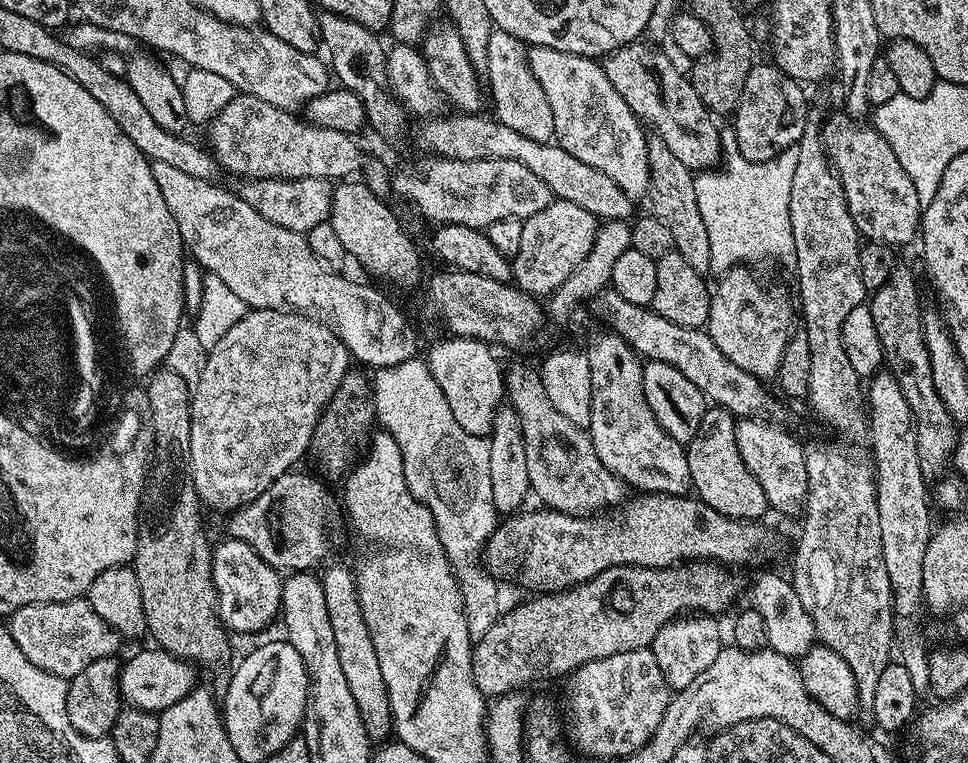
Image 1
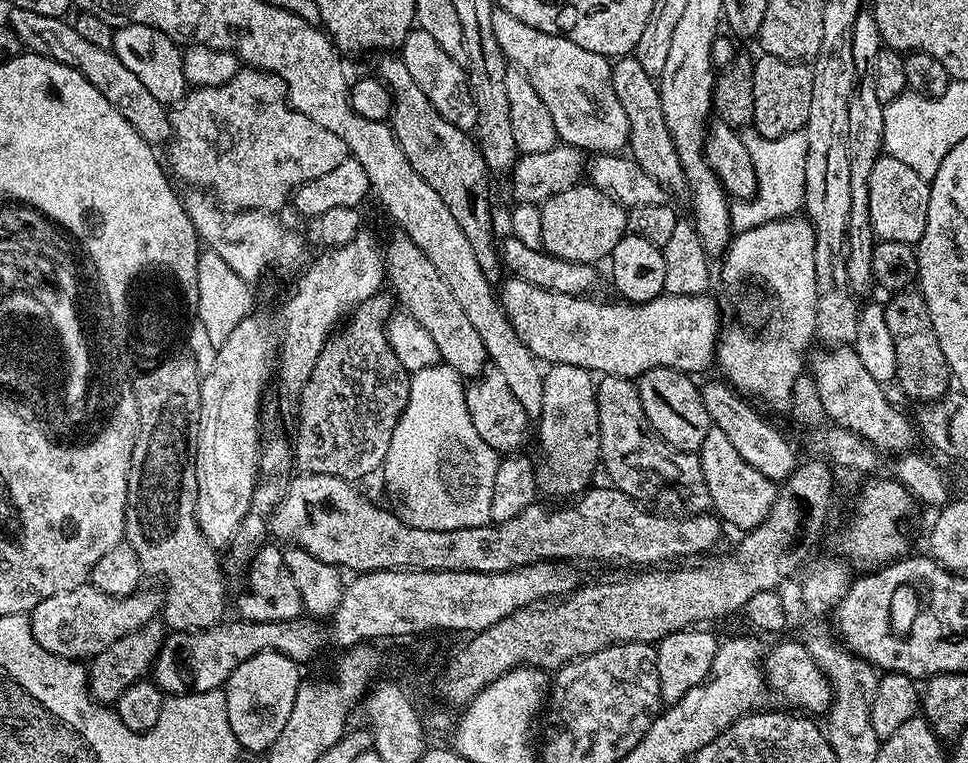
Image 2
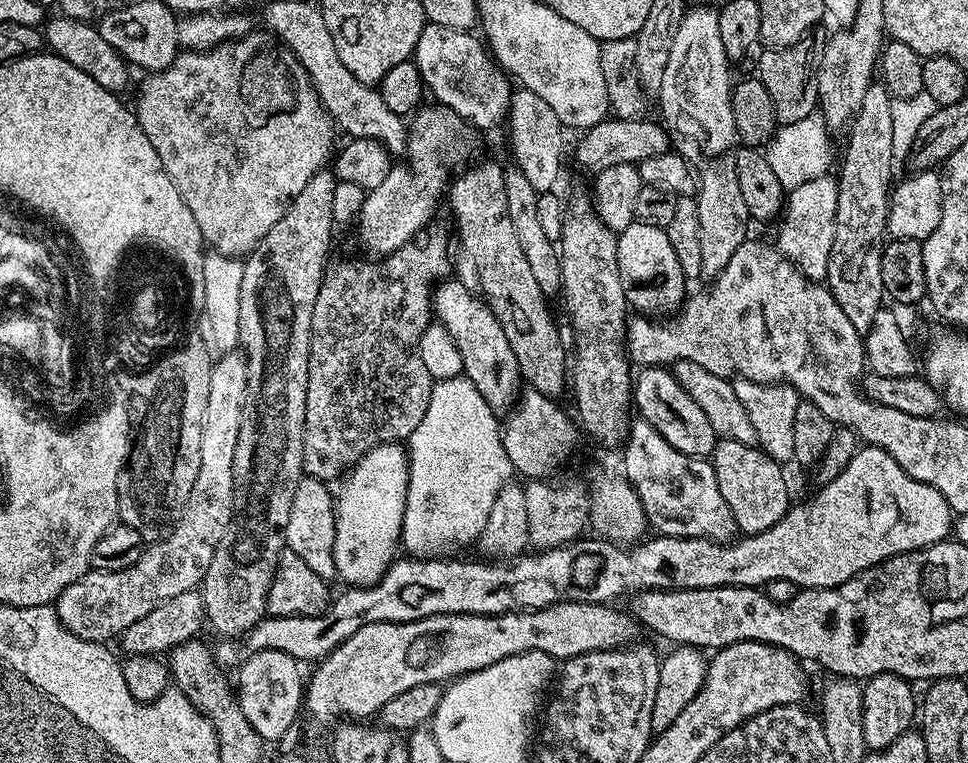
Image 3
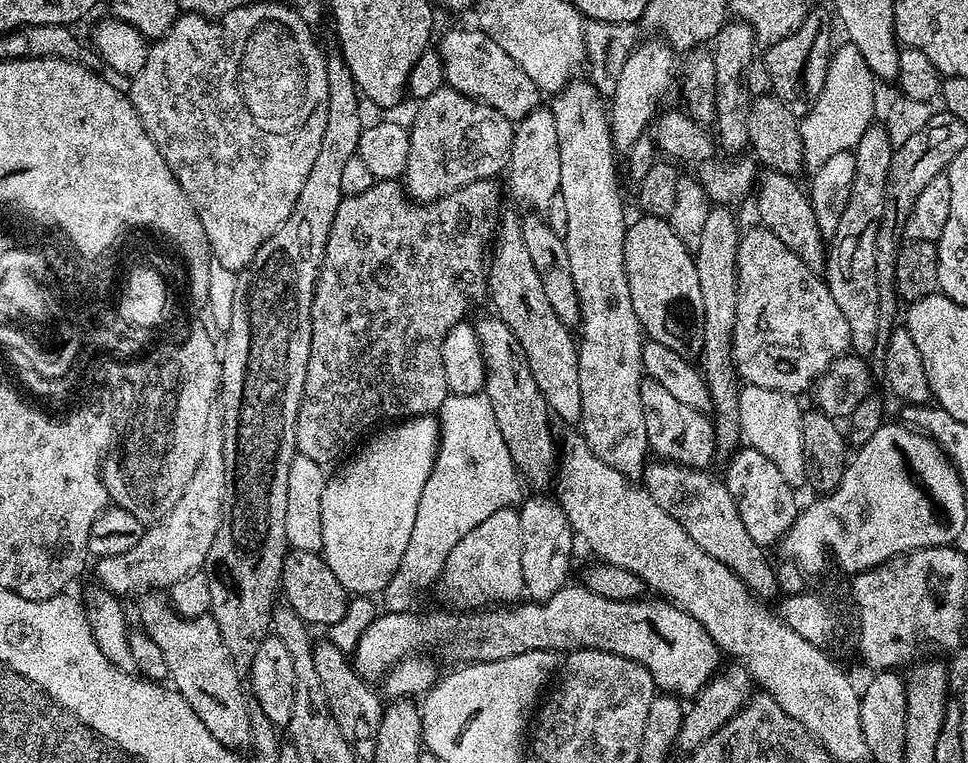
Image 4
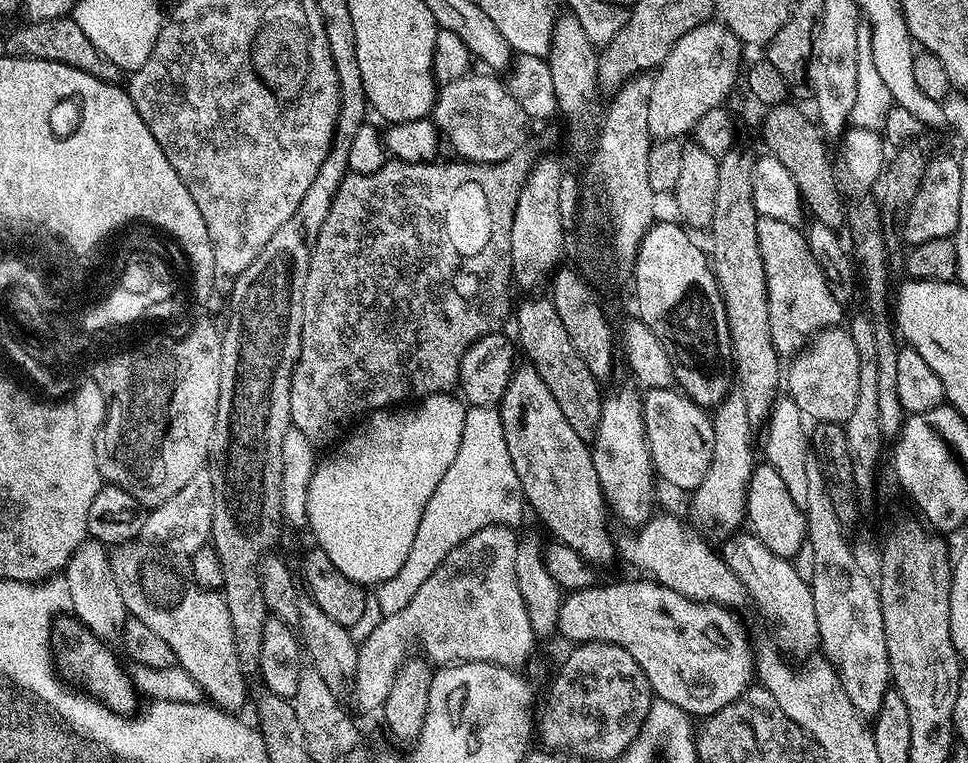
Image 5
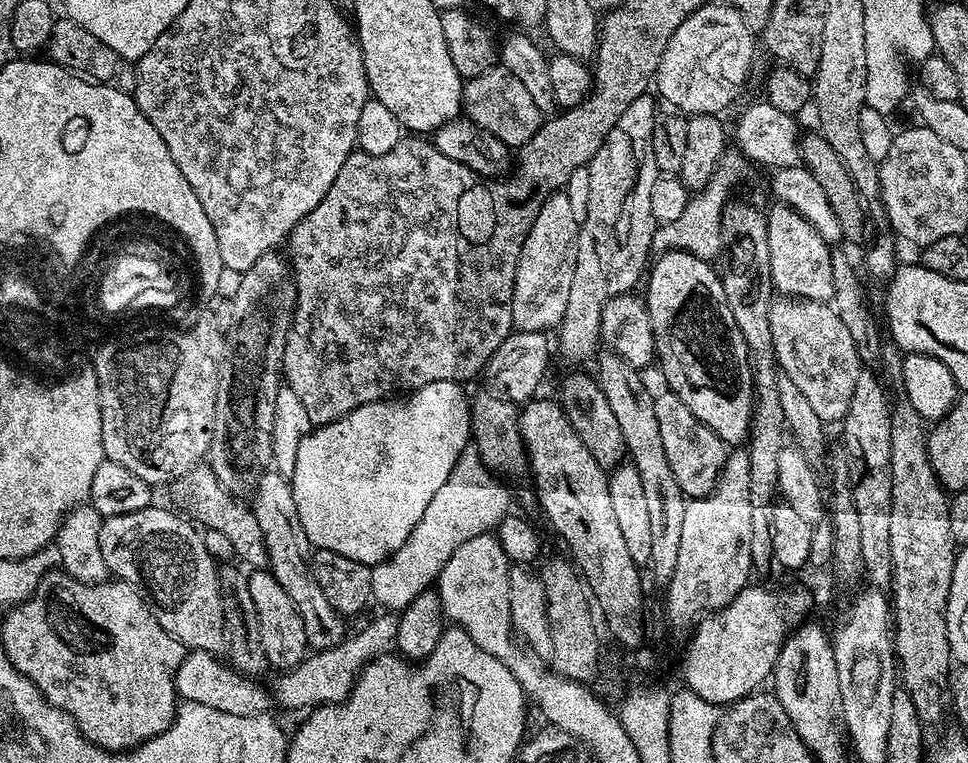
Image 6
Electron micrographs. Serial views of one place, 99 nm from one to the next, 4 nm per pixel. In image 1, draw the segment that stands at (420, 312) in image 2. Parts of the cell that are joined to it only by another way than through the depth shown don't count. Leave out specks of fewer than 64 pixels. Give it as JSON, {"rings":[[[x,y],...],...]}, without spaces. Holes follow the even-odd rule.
{"rings":[[[345,179],[333,187],[330,222],[345,253],[351,259],[353,256],[370,275],[377,276],[372,278],[389,280],[400,288],[412,288],[420,280],[420,256],[411,238],[400,229],[400,220],[392,213],[388,202],[359,179]]]}

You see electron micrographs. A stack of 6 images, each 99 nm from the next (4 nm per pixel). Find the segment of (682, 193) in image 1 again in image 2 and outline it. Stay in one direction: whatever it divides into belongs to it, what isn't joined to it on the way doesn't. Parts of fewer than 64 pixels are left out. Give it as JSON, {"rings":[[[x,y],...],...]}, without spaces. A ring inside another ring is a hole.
{"rings":[[[629,54],[619,57],[612,64],[611,85],[614,86],[614,94],[617,95],[618,102],[626,113],[628,150],[631,159],[642,166],[643,170],[654,177],[665,189],[682,192],[687,187],[685,172],[682,170],[677,148],[670,138],[670,132],[666,129],[666,118],[662,114],[659,87],[655,79],[646,74],[646,70],[643,70],[642,64],[635,56]]]}

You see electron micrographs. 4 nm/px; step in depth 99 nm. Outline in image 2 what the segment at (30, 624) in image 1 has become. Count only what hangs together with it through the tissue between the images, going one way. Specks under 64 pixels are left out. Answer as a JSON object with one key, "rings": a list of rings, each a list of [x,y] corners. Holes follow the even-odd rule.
{"rings":[[[91,583],[74,590],[62,590],[62,594],[38,602],[38,606],[32,609],[30,619],[34,638],[50,654],[77,662],[91,661],[118,638],[146,626],[161,615],[161,593],[144,591],[137,590],[129,596],[111,596],[92,587]]]}

